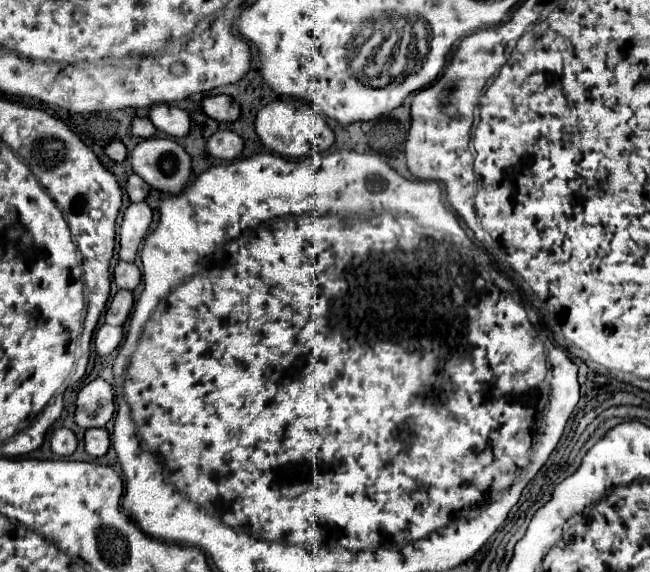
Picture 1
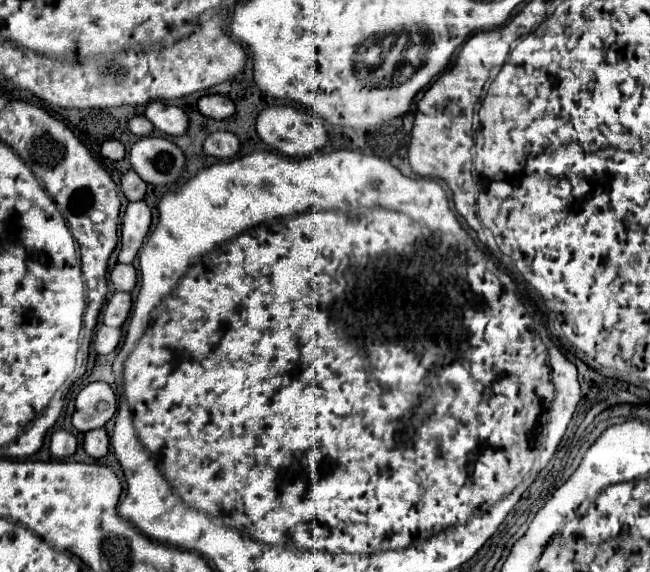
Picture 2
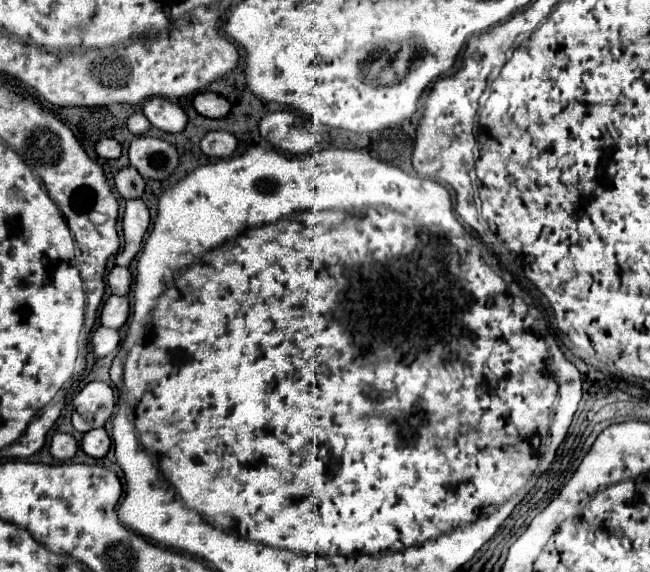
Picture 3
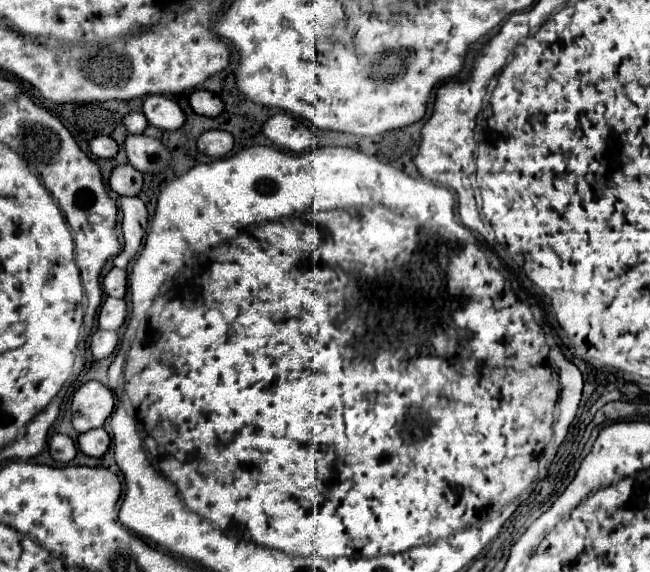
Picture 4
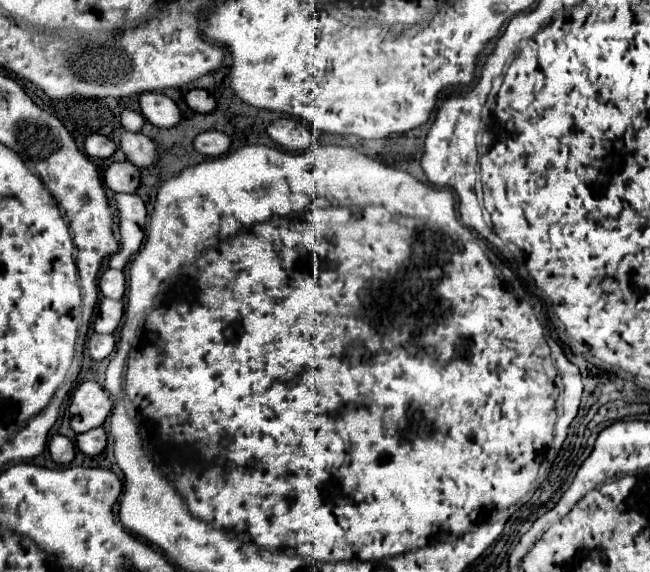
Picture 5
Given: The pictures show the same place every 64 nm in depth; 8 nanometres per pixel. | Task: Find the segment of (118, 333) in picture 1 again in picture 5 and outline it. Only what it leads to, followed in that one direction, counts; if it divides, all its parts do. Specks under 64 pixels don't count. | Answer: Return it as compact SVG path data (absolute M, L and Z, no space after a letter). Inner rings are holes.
M92 334L88 340L88 354L92 360L104 360L114 350L114 336L112 334Z

